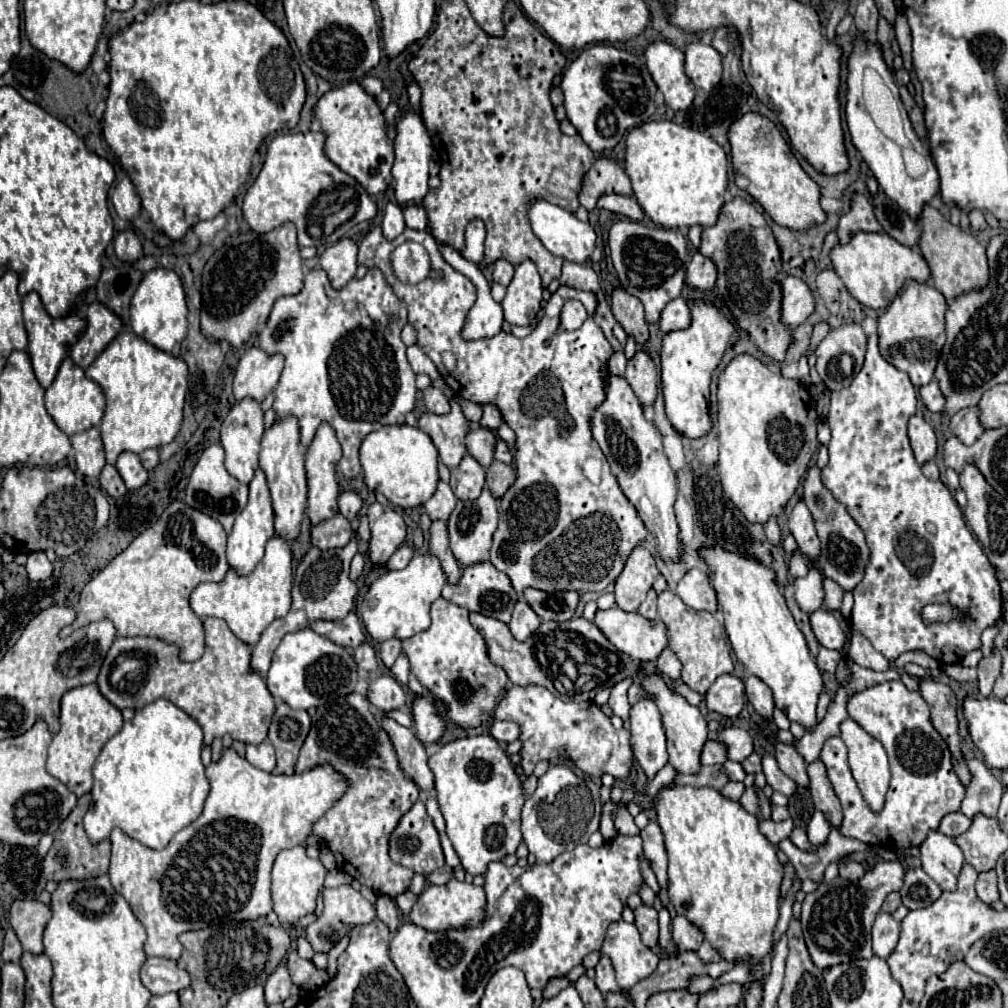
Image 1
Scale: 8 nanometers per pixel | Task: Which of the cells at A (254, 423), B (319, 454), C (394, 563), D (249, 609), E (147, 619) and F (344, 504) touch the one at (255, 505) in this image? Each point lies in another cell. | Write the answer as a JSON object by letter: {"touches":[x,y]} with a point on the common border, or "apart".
{"A":{"touches":[253,475]},"B":"apart","C":"apart","D":{"touches":[257,562]},"E":{"touches":[225,552]},"F":"apart"}

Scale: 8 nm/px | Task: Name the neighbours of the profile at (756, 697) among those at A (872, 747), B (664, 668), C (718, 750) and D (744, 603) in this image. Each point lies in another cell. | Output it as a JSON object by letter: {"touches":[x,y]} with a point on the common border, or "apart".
{"A":"apart","B":"apart","C":"apart","D":{"touches":[765,685]}}

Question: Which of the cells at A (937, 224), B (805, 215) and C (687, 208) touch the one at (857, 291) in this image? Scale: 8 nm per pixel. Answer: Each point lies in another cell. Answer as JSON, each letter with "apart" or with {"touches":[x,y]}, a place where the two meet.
{"A":{"touches":[925,261]},"B":"apart","C":"apart"}

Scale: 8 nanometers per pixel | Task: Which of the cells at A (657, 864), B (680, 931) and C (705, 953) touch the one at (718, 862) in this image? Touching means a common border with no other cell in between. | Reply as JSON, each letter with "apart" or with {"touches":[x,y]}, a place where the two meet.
{"A":{"touches":[664,848]},"B":{"touches":[692,923]},"C":{"touches":[714,947]}}

